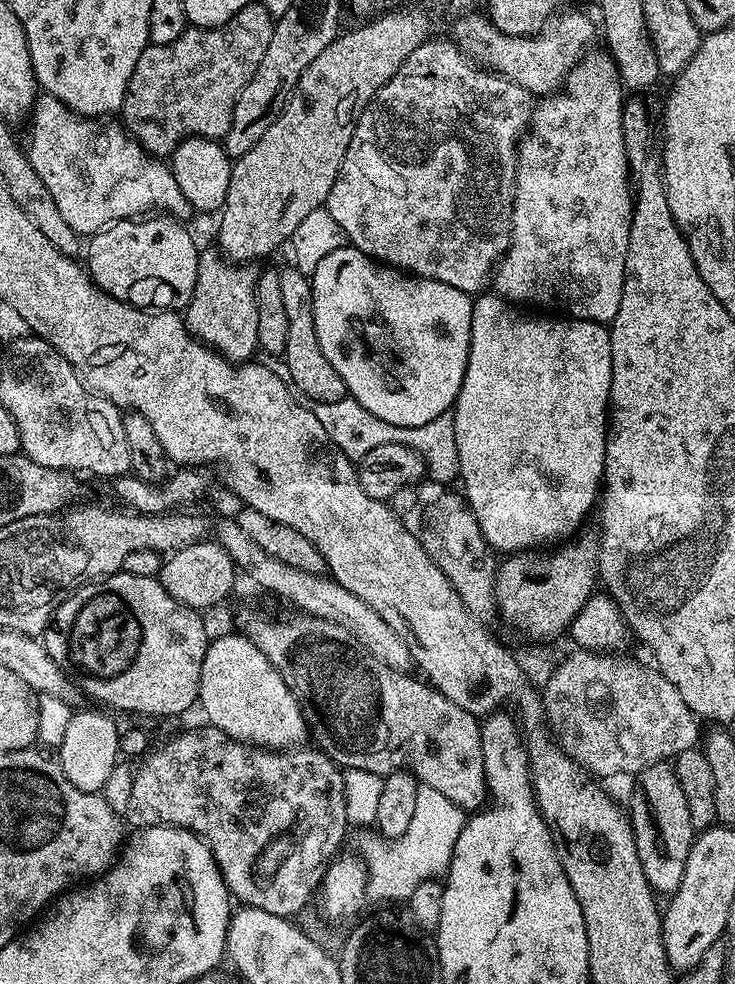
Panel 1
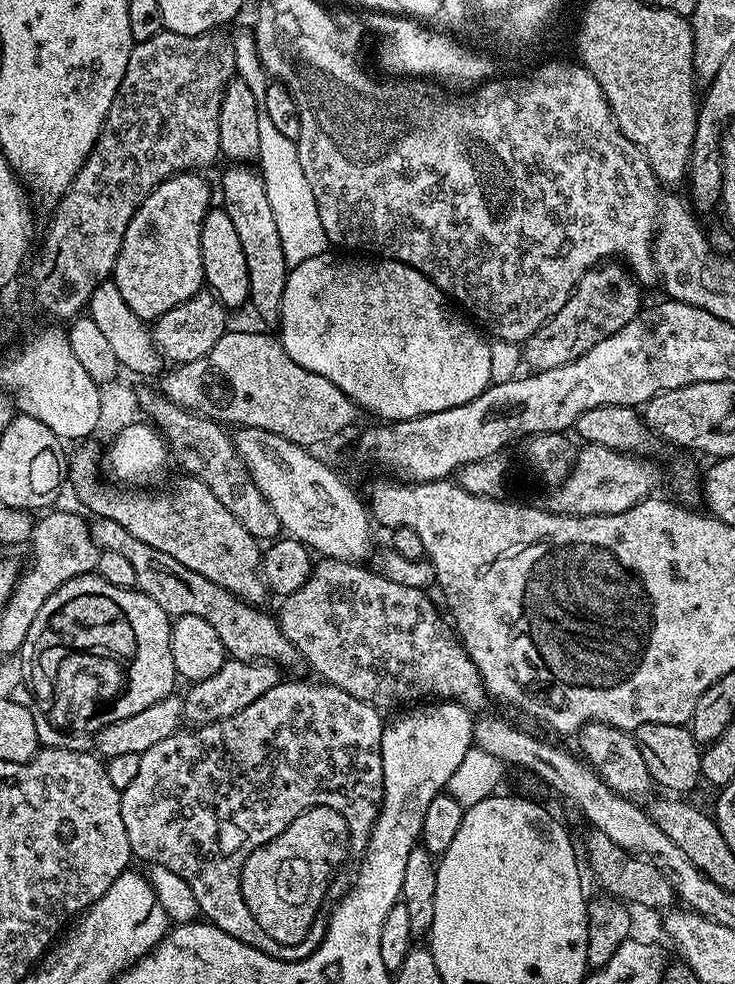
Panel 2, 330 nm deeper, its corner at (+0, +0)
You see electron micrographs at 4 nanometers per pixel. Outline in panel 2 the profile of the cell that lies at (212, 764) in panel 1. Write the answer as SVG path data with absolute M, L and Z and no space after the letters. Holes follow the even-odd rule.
M288 680L276 684L274 690L266 690L262 698L250 702L246 710L238 710L238 714L230 714L230 718L222 718L213 724L201 724L193 727L193 732L184 732L177 730L170 738L162 738L155 746L150 746L150 750L140 753L138 762L138 774L134 777L134 782L126 786L120 793L120 805L122 806L122 822L126 822L126 838L130 838L132 855L137 861L148 860L149 865L161 864L166 866L166 870L174 870L178 878L182 878L194 890L194 898L200 907L200 916L209 924L213 924L218 930L230 934L230 938L238 938L238 942L246 942L246 946L254 946L262 950L267 956L273 956L279 960L301 960L307 956L308 948L299 948L297 944L279 944L258 922L254 922L254 914L250 914L250 906L240 893L240 879L242 878L242 866L246 858L258 846L278 838L298 814L302 814L307 808L313 808L315 804L325 804L342 814L348 823L348 831L351 839L360 843L360 846L367 845L373 826L376 825L376 819L380 813L380 808L384 804L384 775L382 774L382 734L384 733L385 721L380 720L381 713L372 705L346 694L333 684L315 682L316 684L307 684L304 680Z

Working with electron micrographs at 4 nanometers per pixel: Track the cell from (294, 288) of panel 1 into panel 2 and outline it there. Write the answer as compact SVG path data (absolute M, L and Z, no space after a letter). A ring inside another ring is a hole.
M237 163L228 167L232 168L226 169L220 180L220 188L224 191L222 207L226 214L230 214L230 222L234 222L234 230L238 231L246 255L247 276L250 278L249 305L264 323L274 326L279 323L282 293L290 271L282 251L278 222L274 222L274 210L270 210L270 198L266 198L264 177L259 171Z

